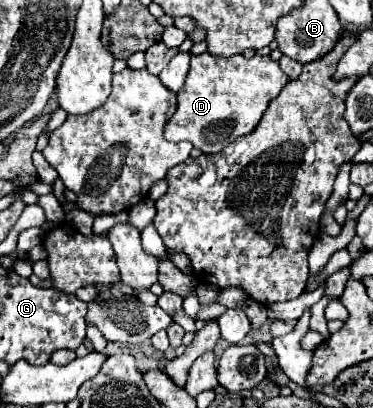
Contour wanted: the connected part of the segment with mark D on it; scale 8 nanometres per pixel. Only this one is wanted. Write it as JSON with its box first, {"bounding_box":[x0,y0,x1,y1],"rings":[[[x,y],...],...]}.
{"bounding_box":[163,55,287,155],"rings":[[[193,55],[185,85],[177,93],[177,109],[165,123],[163,137],[167,141],[189,141],[195,149],[207,155],[219,153],[225,145],[233,143],[241,135],[251,133],[257,127],[271,99],[279,95],[285,83],[287,75],[271,57],[255,55],[245,59],[243,55]]]}

